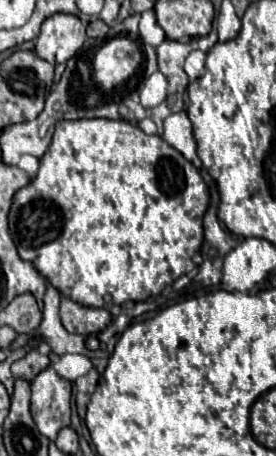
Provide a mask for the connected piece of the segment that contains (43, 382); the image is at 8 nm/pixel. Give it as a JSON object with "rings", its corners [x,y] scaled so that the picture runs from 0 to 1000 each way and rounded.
{"rings":[[[188,807],[152,811],[116,838],[116,917],[138,943],[203,965],[210,947],[254,934],[261,842],[217,829]]]}

